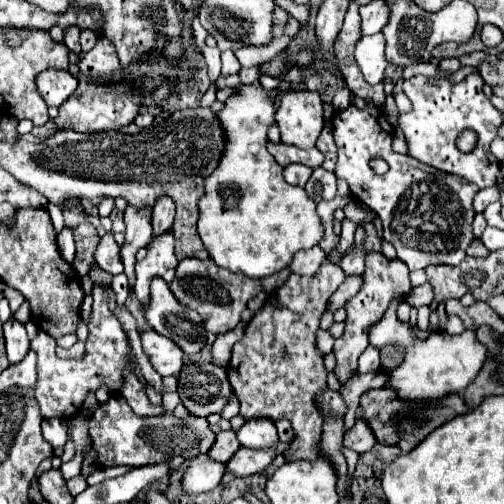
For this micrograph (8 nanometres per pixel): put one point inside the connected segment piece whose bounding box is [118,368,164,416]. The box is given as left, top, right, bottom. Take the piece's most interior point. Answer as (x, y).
(132, 390)

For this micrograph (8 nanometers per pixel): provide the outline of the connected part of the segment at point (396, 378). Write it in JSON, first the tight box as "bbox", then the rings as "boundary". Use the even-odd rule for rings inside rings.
{"bbox":[370,296,486,400],"boundary":[[[398,296],[390,303],[386,314],[370,328],[370,344],[378,350],[386,346],[402,346],[404,360],[396,368],[388,370],[386,386],[396,390],[400,400],[438,400],[440,396],[450,396],[452,392],[464,392],[468,384],[476,378],[482,362],[486,358],[486,348],[478,342],[472,330],[464,330],[458,336],[446,332],[430,332],[426,338],[418,338],[408,322],[400,322],[396,316],[397,307],[404,301]]]}

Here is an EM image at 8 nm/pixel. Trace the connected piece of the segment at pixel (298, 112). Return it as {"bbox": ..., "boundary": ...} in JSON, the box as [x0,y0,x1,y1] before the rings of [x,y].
{"bbox":[276,90,324,148],"boundary":[[[288,90],[280,100],[276,124],[284,144],[314,148],[324,126],[320,94],[310,90]]]}

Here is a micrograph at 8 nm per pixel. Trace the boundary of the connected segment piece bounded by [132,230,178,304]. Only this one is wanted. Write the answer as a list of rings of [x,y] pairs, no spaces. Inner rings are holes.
[[[168,230],[160,236],[154,236],[146,250],[146,258],[136,264],[136,282],[132,288],[132,292],[138,296],[142,304],[148,302],[150,280],[154,276],[164,278],[166,282],[174,278],[174,270],[178,266],[178,260],[174,256],[174,232]]]

